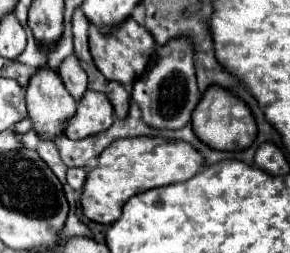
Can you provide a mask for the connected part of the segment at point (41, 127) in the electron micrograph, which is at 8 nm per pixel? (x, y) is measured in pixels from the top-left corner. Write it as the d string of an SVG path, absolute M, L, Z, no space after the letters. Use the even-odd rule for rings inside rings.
M39 69L27 87L27 109L37 135L53 141L65 133L65 125L75 115L77 103L55 71Z

